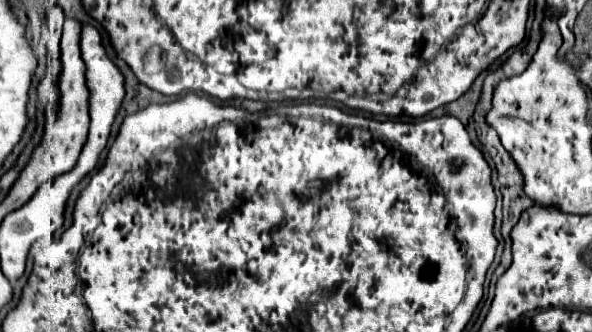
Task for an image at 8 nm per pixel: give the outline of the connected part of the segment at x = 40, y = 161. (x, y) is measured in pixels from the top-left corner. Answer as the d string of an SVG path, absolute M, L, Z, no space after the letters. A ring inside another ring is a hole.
M66 19L64 23L62 41L60 41L62 73L60 73L60 83L58 83L58 91L60 91L58 109L46 107L46 129L44 129L42 143L32 151L32 157L26 163L26 167L36 173L36 183L52 181L60 173L66 173L68 169L72 169L78 161L78 155L88 135L88 123L90 123L88 119L90 115L86 109L88 93L86 93L86 81L84 81L84 65L78 53L78 29L80 27L82 25L74 19Z

